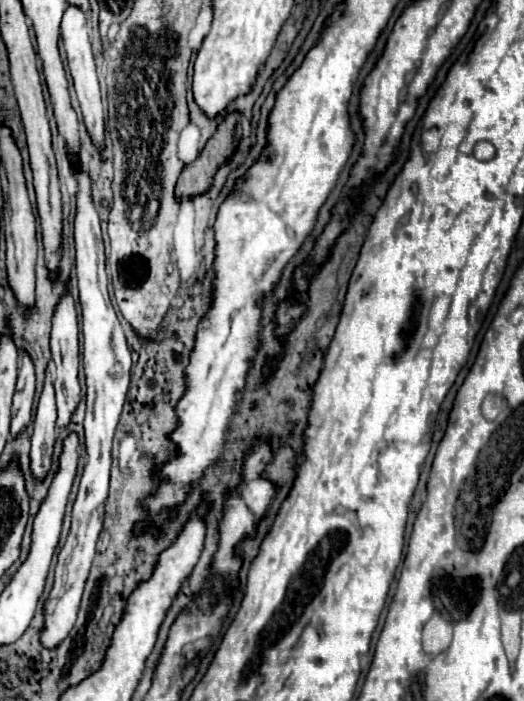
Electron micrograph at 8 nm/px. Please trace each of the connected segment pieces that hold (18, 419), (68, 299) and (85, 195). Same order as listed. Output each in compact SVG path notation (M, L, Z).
M28 354L22 356L22 368L18 372L14 404L12 404L12 432L10 436L16 438L24 432L26 424L32 418L32 400L34 400L36 380L34 380L34 366Z
M66 294L54 314L52 320L52 338L50 338L50 346L52 346L52 360L54 360L54 390L56 390L56 406L58 406L58 420L56 426L58 428L66 428L72 420L72 414L76 412L80 398L82 398L82 388L78 382L78 322L76 322L76 310L74 310L74 300L70 294Z
M74 172L78 182L78 210L74 222L76 236L76 272L78 272L78 288L80 288L80 304L82 304L82 334L84 334L84 374L86 374L86 418L84 418L84 434L86 434L86 466L80 478L78 496L72 508L72 526L66 544L58 554L54 586L44 604L44 628L40 630L42 648L58 648L66 636L70 634L76 612L80 606L82 590L90 572L90 564L96 550L96 540L102 530L102 508L108 498L108 474L112 464L112 438L118 426L122 406L126 402L128 382L130 382L130 350L126 344L124 330L116 318L116 312L108 298L108 278L104 272L104 242L100 232L100 218L94 210L90 196L90 178L86 172Z

